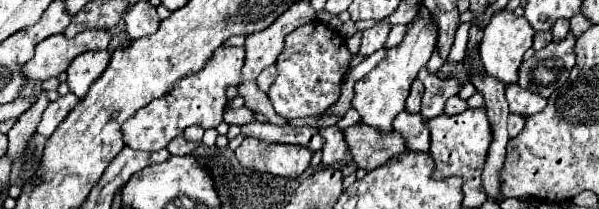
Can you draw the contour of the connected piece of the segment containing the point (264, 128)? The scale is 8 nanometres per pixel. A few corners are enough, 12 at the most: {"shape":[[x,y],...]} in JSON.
{"shape":[[253,121],[241,125],[249,137],[295,143],[313,151],[323,147],[315,127],[277,127]]}

